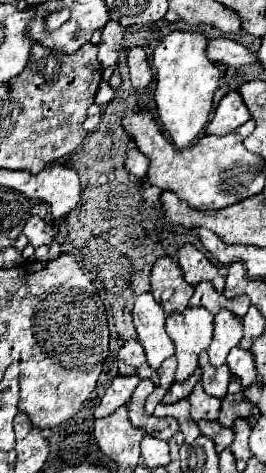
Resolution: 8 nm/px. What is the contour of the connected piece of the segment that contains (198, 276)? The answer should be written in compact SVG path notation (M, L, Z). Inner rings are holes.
M184 245L180 251L178 251L178 257L180 257L180 267L184 271L184 279L190 283L190 285L198 285L202 281L210 281L220 293L224 291L224 277L218 275L218 267L202 253L198 251L194 245Z

